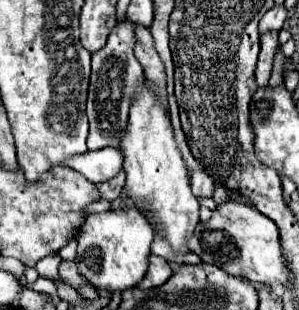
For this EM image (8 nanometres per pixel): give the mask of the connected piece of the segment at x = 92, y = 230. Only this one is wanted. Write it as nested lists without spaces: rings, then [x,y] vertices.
[[[117,208],[101,214],[87,216],[85,224],[77,236],[77,270],[89,284],[97,290],[107,290],[111,294],[123,292],[127,288],[137,286],[149,266],[151,256],[151,242],[153,242],[153,228],[143,218],[143,214],[135,214],[135,210]]]

